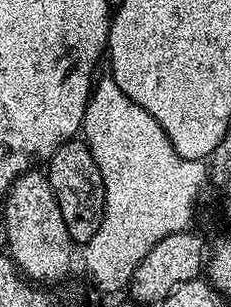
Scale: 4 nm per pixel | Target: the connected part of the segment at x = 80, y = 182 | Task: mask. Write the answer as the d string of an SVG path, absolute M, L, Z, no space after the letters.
M71 140L60 147L48 160L48 177L52 192L64 215L64 225L68 227L71 243L84 244L96 236L100 228L100 220L104 216L104 180L100 176L100 168L96 168L96 160L92 160L92 152L85 141Z

